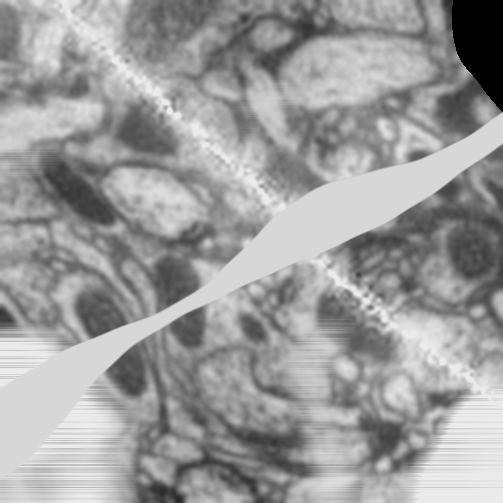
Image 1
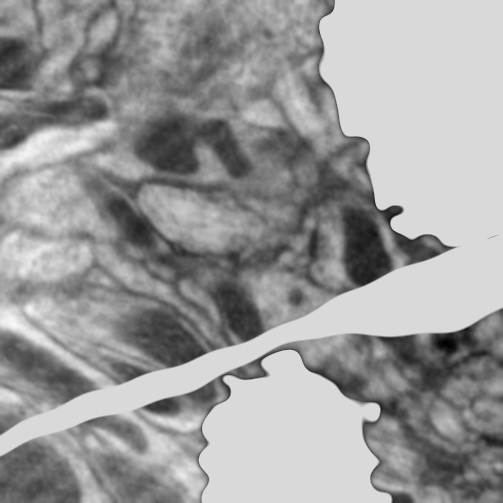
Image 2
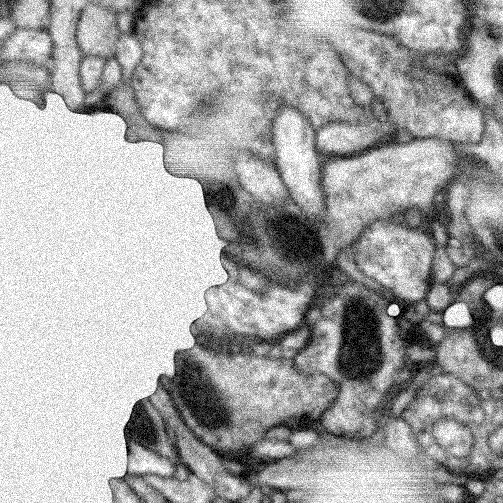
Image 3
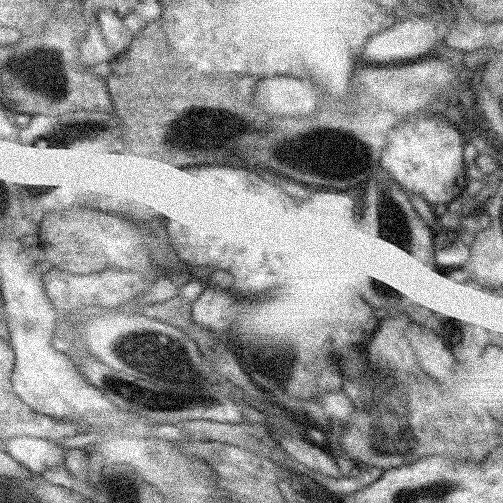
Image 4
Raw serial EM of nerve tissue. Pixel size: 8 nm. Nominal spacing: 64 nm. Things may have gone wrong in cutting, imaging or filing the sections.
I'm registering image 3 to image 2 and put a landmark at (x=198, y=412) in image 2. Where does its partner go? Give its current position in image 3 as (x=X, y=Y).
(x=145, y=455)

